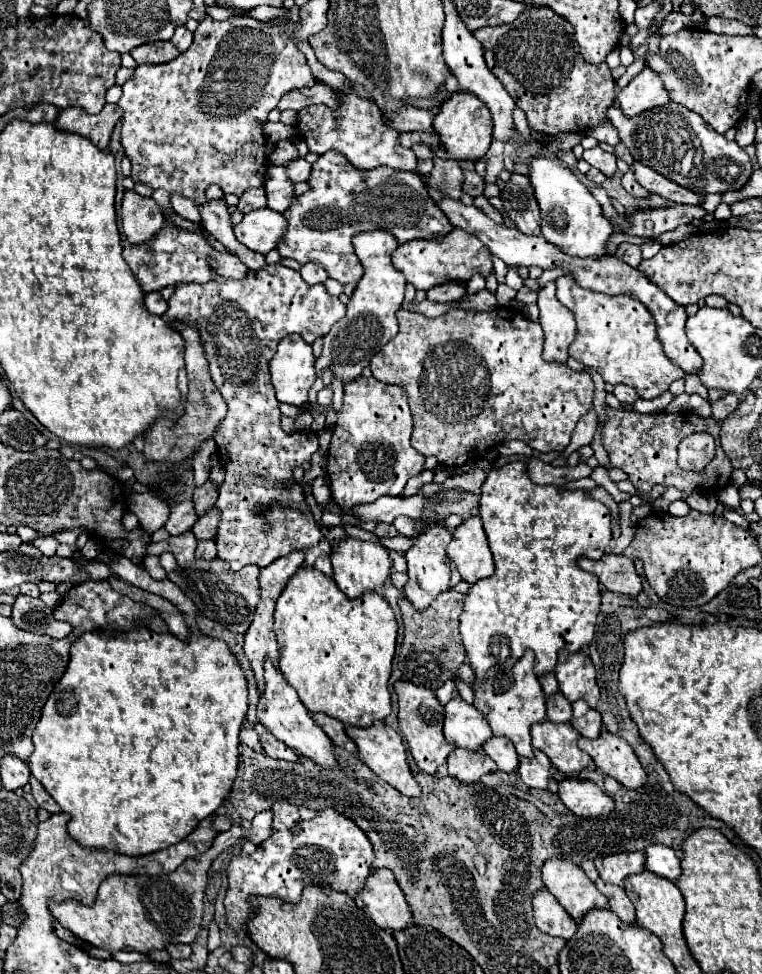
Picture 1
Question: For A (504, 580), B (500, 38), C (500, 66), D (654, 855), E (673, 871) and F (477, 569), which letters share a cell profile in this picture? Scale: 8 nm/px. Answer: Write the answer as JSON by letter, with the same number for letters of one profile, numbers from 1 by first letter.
{"A":1,"B":2,"C":2,"D":3,"E":3,"F":4}

